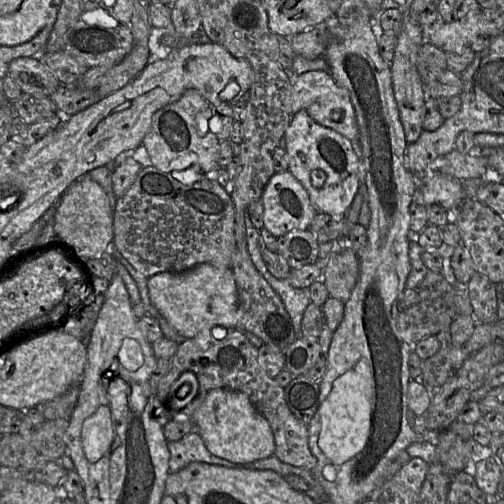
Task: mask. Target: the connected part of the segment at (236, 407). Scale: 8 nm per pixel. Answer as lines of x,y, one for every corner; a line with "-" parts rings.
222,388
210,390
195,410
192,421
206,448
216,457
246,464
274,455
275,440
270,424
242,392

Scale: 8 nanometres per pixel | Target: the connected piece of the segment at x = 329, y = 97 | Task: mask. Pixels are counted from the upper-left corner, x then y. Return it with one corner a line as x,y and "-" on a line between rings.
309,71
295,77
291,89
291,115
305,110
318,124
331,128
347,137
355,154
361,161
361,145
358,137
358,127
355,110
347,89
338,85
328,71

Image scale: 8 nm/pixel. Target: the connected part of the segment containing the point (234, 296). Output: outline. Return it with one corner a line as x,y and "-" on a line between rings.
201,263
182,273
162,272
147,280
152,305
186,339
194,339
202,350
207,350
220,339
212,337
215,326
225,328
226,335
237,329
238,293
230,267

